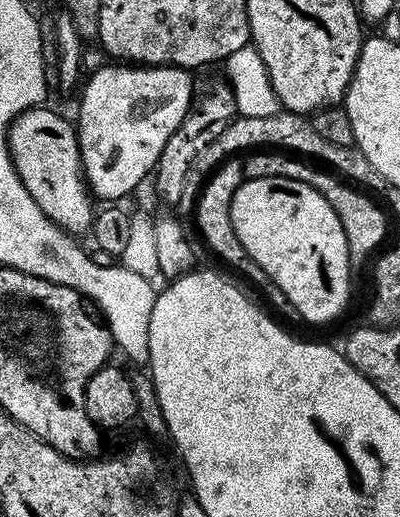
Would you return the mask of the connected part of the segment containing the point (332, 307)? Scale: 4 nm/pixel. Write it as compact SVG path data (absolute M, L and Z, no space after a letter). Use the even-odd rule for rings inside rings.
M289 176L245 179L231 198L231 226L235 226L243 250L283 290L293 312L309 324L325 324L349 304L347 234L327 198Z

